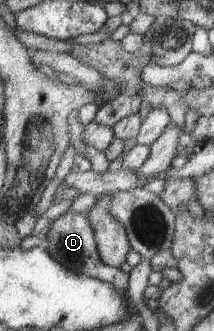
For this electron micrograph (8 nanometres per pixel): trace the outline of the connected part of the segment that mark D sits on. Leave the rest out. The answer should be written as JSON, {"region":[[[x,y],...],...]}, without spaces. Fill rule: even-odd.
{"region":[[[66,213],[62,214],[58,219],[51,221],[46,233],[45,246],[55,258],[68,269],[77,274],[84,274],[99,280],[104,280],[115,285],[117,290],[123,294],[128,289],[128,273],[127,269],[118,269],[106,265],[97,250],[95,233],[89,224],[87,213]]]}

